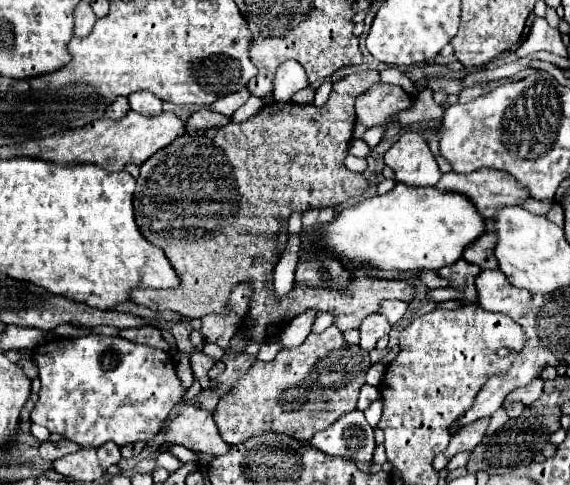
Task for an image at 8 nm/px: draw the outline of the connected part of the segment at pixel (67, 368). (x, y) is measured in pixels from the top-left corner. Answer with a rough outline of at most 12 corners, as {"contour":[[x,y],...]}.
{"contour":[[56,338],[30,418],[80,446],[150,442],[186,392],[158,348]]}

